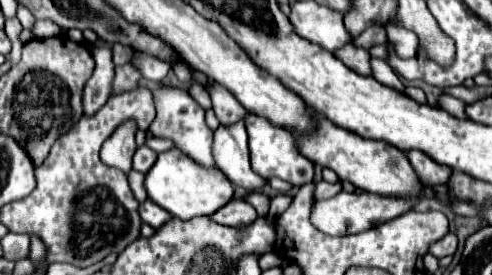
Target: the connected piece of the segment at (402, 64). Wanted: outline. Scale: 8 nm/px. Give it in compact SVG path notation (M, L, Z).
M387 42L387 58L385 62L399 74L403 76L405 80L421 80L421 66L417 62L417 56L415 58L397 58L397 54L393 54L393 44Z

